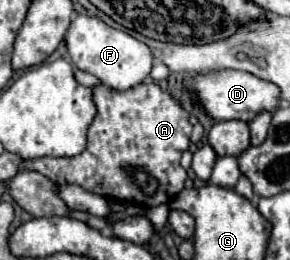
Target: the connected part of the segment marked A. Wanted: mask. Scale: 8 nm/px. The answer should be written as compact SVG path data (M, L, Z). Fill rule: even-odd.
M139 83L127 91L109 91L93 87L97 103L97 119L89 129L87 149L77 157L39 157L19 163L21 171L37 171L61 185L79 185L113 203L135 203L157 207L171 203L185 185L187 171L179 165L181 153L189 149L191 123L189 113L157 83ZM133 169L141 169L149 179L157 181L157 193L147 195L137 185Z

